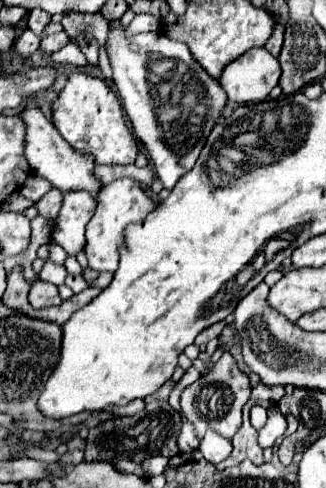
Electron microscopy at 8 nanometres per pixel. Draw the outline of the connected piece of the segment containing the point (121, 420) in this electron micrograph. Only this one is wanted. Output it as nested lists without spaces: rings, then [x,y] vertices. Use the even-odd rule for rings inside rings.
[[[177,367],[173,377],[161,385],[161,389],[157,389],[153,395],[145,397],[145,409],[133,417],[117,417],[111,421],[105,421],[103,425],[95,427],[89,431],[87,437],[87,447],[85,447],[85,461],[109,461],[109,459],[117,459],[117,457],[125,457],[125,459],[137,459],[137,463],[145,461],[151,455],[162,455],[163,457],[173,457],[179,453],[179,449],[167,449],[167,453],[161,450],[165,445],[163,443],[173,443],[177,445],[177,437],[179,437],[179,429],[181,429],[181,417],[179,413],[175,413],[169,403],[167,397],[173,389],[173,385],[183,377],[183,369]]]

